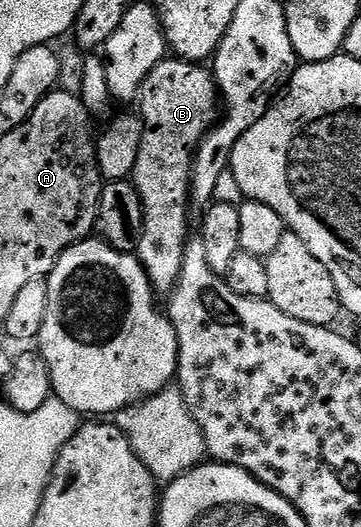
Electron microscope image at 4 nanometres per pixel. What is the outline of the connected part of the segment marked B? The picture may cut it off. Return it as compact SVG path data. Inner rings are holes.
M165 57L146 77L138 96L139 114L144 122L144 136L138 149L137 161L134 163L130 182L136 187L144 206L144 228L138 258L152 283L153 292L171 292L182 273L182 257L187 245L188 211L192 198L192 161L196 148L205 135L216 126L222 111L220 88L216 86L216 77L207 66L190 63L186 59Z

